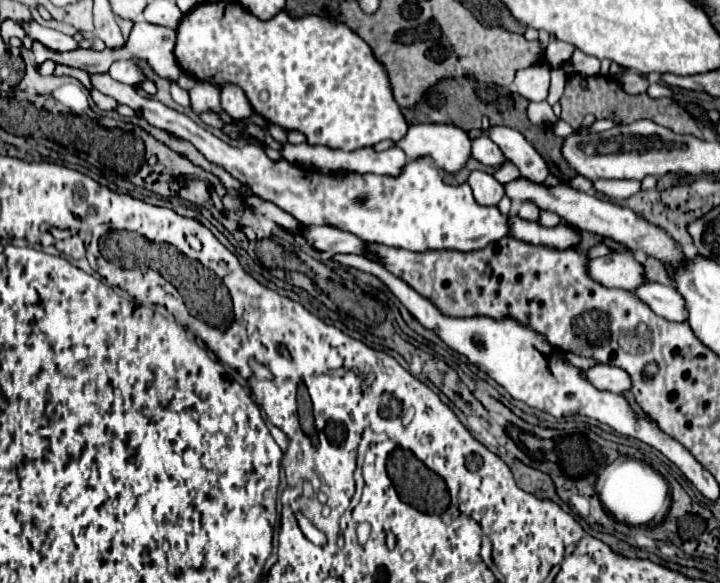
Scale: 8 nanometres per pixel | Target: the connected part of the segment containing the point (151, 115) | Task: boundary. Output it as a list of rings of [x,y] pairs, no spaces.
[[[91,74],[91,84],[113,96],[119,104],[141,110],[143,118],[175,136],[189,140],[209,162],[225,168],[233,178],[245,184],[253,194],[277,204],[303,224],[327,224],[361,236],[365,242],[405,248],[413,252],[425,250],[461,250],[471,252],[485,248],[509,234],[509,216],[501,214],[497,206],[479,206],[471,194],[469,184],[449,186],[439,176],[431,158],[417,158],[409,162],[399,176],[377,174],[321,174],[299,168],[291,162],[271,160],[263,148],[253,144],[229,146],[205,128],[197,126],[189,116],[167,108],[159,100],[141,98],[133,86],[113,80],[109,74]]]

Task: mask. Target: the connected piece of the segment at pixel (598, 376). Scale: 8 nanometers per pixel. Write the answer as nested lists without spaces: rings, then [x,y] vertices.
[[[595,364],[591,368],[583,368],[581,376],[585,376],[595,388],[609,390],[609,392],[625,392],[631,388],[631,378],[617,366],[603,366]]]

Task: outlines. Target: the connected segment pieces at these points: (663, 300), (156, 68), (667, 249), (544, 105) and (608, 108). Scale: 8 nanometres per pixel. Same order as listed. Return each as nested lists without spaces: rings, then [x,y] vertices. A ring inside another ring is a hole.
[[[645,280],[639,284],[633,294],[645,302],[657,316],[671,320],[671,322],[685,322],[687,320],[687,310],[685,310],[685,300],[677,294],[675,288],[663,286],[653,280]]]
[[[133,22],[125,46],[119,48],[121,60],[145,60],[153,72],[175,82],[175,30],[151,22]]]
[[[517,178],[517,180],[511,180],[511,182],[503,184],[503,188],[505,188],[505,194],[511,200],[535,202],[541,210],[559,214],[571,226],[575,226],[579,230],[587,230],[587,232],[599,234],[599,236],[609,236],[609,238],[625,244],[631,252],[639,252],[641,250],[647,256],[653,256],[659,262],[671,264],[671,266],[679,266],[679,262],[685,258],[683,250],[679,246],[675,246],[675,242],[673,242],[673,238],[669,234],[665,234],[661,228],[649,224],[647,220],[637,216],[633,210],[621,208],[619,204],[613,204],[609,200],[601,200],[601,198],[597,198],[593,194],[575,190],[569,184],[557,184],[557,186],[549,186],[547,188],[545,184],[533,184],[531,180]]]
[[[547,101],[529,102],[527,116],[529,121],[534,125],[545,123],[555,124],[555,122],[559,120],[559,117],[553,113],[553,110]]]
[[[571,74],[567,76],[567,86],[565,86],[565,94],[561,96],[561,118],[571,124],[573,128],[581,128],[583,126],[583,118],[585,116],[595,116],[595,118],[609,118],[615,124],[631,124],[635,120],[653,120],[661,126],[671,128],[673,132],[685,132],[697,138],[703,138],[701,128],[697,126],[697,122],[685,112],[685,108],[681,108],[679,104],[675,104],[671,98],[649,98],[647,94],[627,94],[621,84],[611,78],[611,76],[587,76],[587,88],[581,88],[583,76],[581,74]]]

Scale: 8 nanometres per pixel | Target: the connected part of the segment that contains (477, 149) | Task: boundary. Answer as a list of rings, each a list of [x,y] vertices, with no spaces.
[[[483,117],[481,131],[479,138],[473,140],[473,158],[477,158],[481,164],[491,166],[491,168],[499,168],[503,164],[507,164],[505,154],[501,152],[501,148],[497,148],[497,144],[493,140],[489,140],[488,128],[490,126],[489,118]]]

